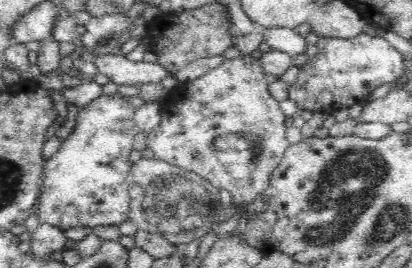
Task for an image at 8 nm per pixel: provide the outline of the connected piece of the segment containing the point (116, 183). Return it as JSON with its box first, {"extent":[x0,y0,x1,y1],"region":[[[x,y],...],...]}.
{"extent":[37,93,139,232],"region":[[[115,93],[101,95],[89,107],[78,107],[77,119],[73,131],[61,141],[56,153],[45,163],[42,173],[41,194],[37,199],[37,217],[40,223],[52,225],[61,232],[73,227],[101,227],[101,225],[118,225],[129,219],[130,196],[127,177],[132,162],[129,155],[133,151],[133,139],[139,132],[133,120],[135,109],[127,103],[125,96]]]}

